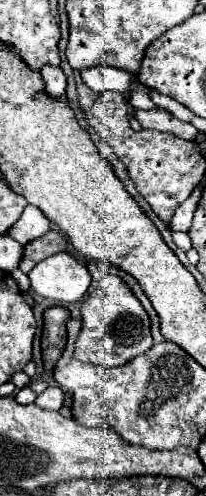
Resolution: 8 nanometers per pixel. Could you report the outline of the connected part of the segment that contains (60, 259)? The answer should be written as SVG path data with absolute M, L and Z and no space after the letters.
M57 252L41 260L29 272L31 288L43 298L63 304L79 302L91 282L87 268L67 252Z

